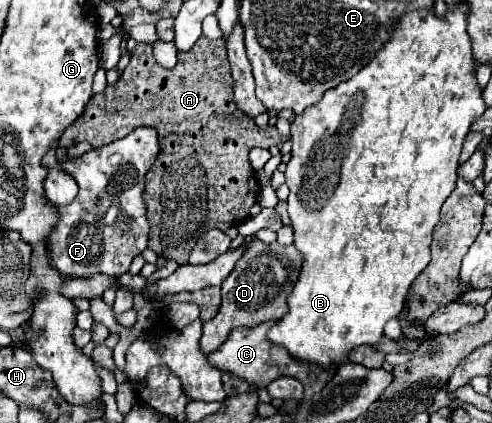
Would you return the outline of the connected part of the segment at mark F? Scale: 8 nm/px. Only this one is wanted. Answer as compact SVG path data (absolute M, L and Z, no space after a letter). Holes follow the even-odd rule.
M140 126L126 138L108 146L90 150L76 158L62 158L62 168L78 182L80 192L68 206L60 206L60 222L50 236L52 264L64 276L122 276L128 272L134 256L148 246L148 220L144 208L144 178L156 154L160 154L160 138L156 130ZM100 196L110 196L110 204L102 206Z

